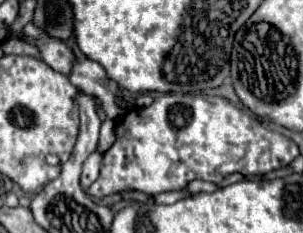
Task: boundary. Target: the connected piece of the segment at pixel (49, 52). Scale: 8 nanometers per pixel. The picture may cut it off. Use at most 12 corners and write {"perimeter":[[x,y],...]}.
{"perimeter":[[34,23],[24,27],[24,39],[42,51],[42,61],[70,75],[76,55],[66,43],[46,39]]}

